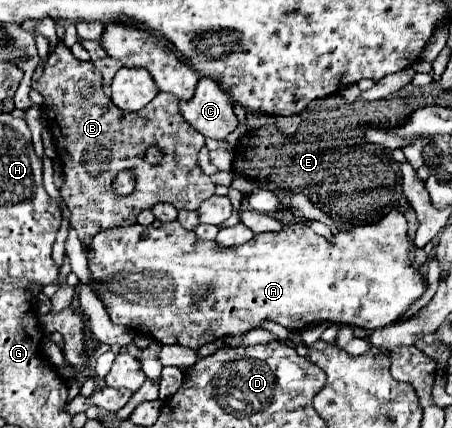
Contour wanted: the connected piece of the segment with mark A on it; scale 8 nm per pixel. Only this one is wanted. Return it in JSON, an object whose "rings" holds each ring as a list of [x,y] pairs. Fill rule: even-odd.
{"rings":[[[392,210],[384,218],[380,218],[378,222],[358,224],[358,226],[352,226],[348,230],[336,230],[332,234],[332,238],[326,240],[324,236],[318,236],[316,232],[312,232],[304,222],[290,222],[290,224],[284,224],[284,228],[278,230],[278,232],[254,234],[254,238],[250,242],[246,242],[242,246],[236,246],[236,248],[222,248],[212,240],[202,240],[192,230],[182,228],[178,220],[164,222],[160,228],[142,226],[142,224],[116,226],[116,228],[106,228],[106,230],[98,232],[96,238],[92,240],[90,248],[86,248],[88,268],[90,268],[90,274],[92,274],[90,288],[96,294],[96,298],[104,304],[104,308],[108,310],[110,320],[114,324],[126,326],[126,328],[130,328],[138,334],[144,334],[144,336],[154,336],[160,344],[182,344],[182,346],[188,346],[188,348],[194,348],[194,350],[198,350],[202,344],[212,342],[220,336],[240,336],[242,332],[256,328],[262,320],[274,320],[274,322],[282,324],[284,328],[292,328],[292,330],[304,330],[306,326],[312,326],[314,322],[348,324],[348,326],[360,326],[360,328],[376,330],[376,328],[384,328],[384,326],[390,326],[390,324],[398,322],[408,312],[408,308],[416,300],[422,298],[422,294],[428,288],[428,284],[424,280],[424,274],[414,264],[416,246],[410,242],[406,226],[408,226],[406,216],[400,210]]]}

